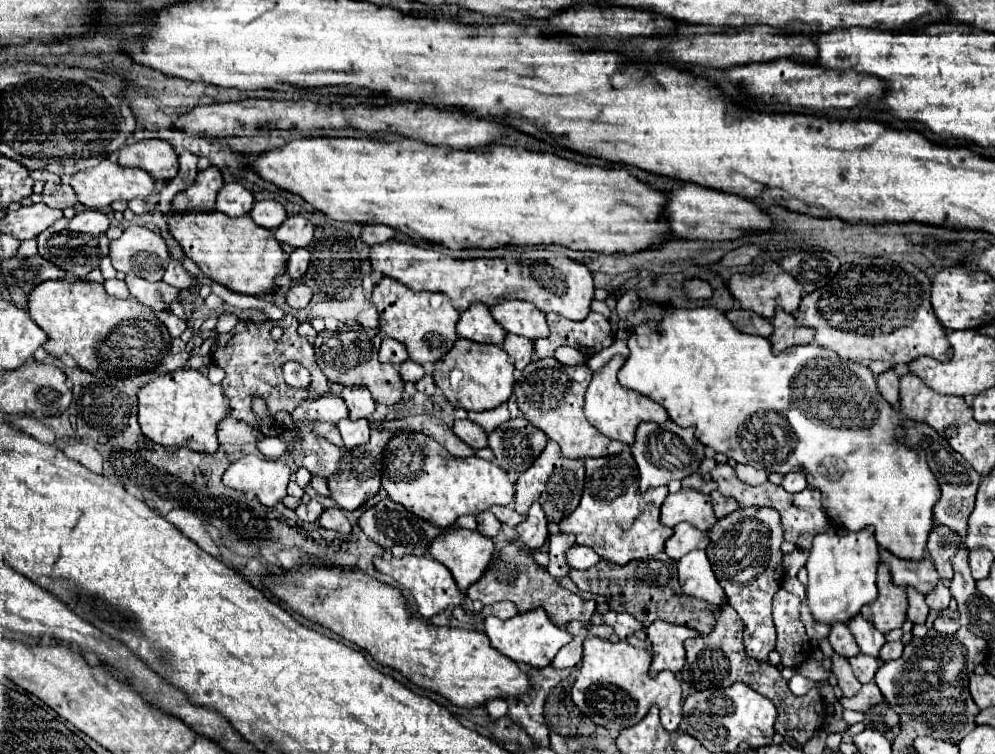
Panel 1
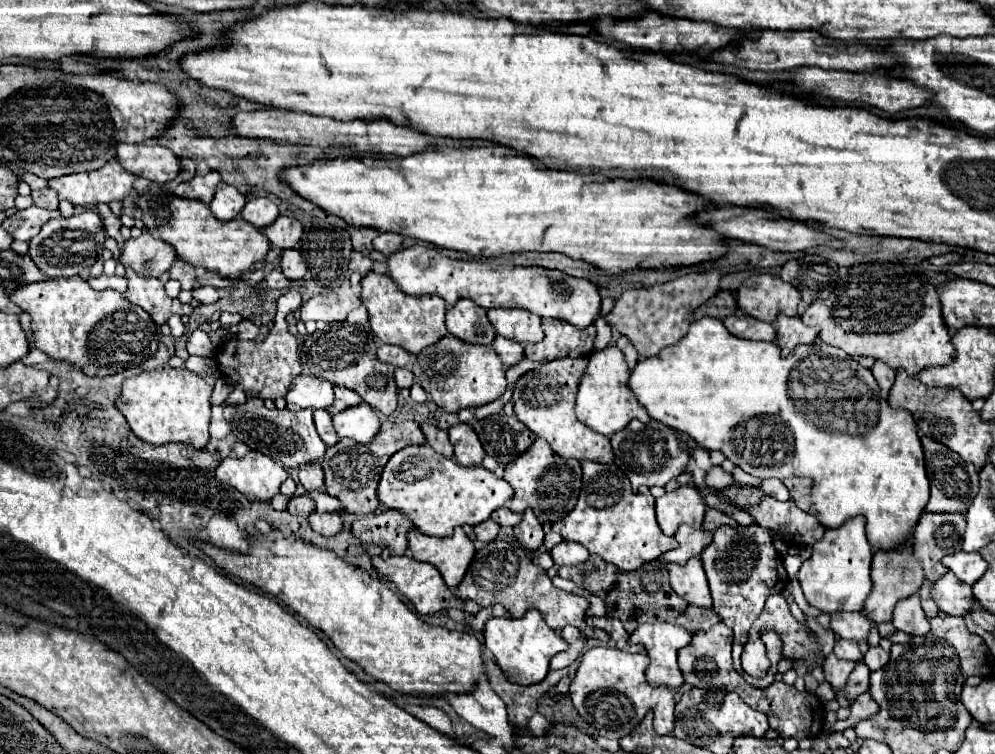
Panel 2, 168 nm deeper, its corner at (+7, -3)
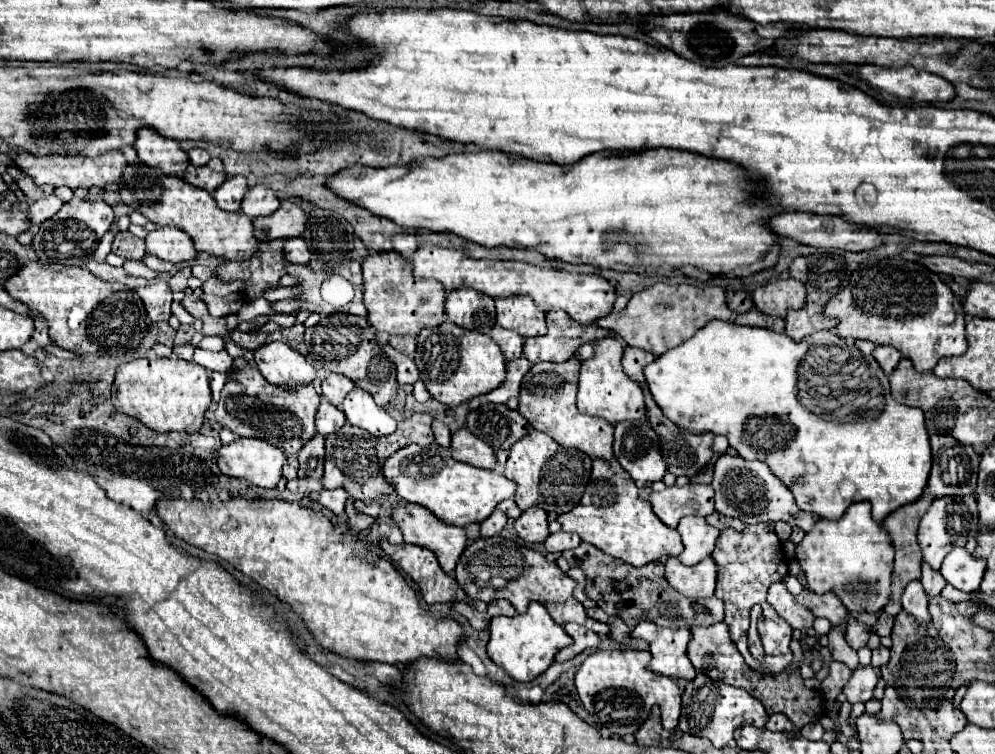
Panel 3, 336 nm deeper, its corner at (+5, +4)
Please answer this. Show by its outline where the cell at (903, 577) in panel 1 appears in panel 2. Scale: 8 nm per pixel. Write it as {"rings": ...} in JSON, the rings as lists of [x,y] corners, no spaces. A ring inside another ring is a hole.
{"rings":[[[946,573],[930,581],[930,587],[932,587],[932,599],[936,601],[940,611],[956,617],[962,617],[964,613],[970,611],[970,605],[974,599],[972,587],[956,579],[956,575]]]}

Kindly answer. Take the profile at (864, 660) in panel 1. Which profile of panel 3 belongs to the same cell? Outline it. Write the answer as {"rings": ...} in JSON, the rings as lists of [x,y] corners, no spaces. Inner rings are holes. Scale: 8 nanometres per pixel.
{"rings":[[[860,666],[854,670],[852,678],[848,680],[846,688],[842,690],[848,698],[848,702],[856,704],[856,702],[868,702],[874,694],[874,688],[876,688],[876,682],[878,682],[878,674],[872,666]]]}

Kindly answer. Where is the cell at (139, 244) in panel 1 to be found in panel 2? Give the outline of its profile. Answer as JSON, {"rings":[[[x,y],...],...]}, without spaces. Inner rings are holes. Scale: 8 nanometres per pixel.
{"rings":[[[144,231],[140,237],[124,241],[118,261],[140,277],[160,277],[172,267],[174,259],[176,251],[166,241],[160,241]]]}

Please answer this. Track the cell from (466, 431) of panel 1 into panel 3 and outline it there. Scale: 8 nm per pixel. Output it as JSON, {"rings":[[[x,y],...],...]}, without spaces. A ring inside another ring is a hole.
{"rings":[[[460,428],[456,434],[452,434],[450,452],[454,460],[470,464],[470,466],[478,466],[486,470],[494,470],[496,466],[494,450],[486,442],[470,434],[466,428]]]}

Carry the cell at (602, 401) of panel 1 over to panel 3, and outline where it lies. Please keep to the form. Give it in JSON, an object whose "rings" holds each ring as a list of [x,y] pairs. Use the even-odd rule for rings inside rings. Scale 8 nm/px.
{"rings":[[[606,336],[594,342],[594,356],[582,362],[580,380],[578,380],[578,410],[582,414],[610,420],[610,424],[646,418],[642,388],[624,374],[620,364],[622,354],[624,354],[624,344],[614,336]]]}

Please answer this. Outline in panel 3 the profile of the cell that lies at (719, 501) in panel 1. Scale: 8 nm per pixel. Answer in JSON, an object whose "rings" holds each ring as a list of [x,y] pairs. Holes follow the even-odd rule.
{"rings":[[[718,512],[706,516],[706,522],[718,530],[724,530],[724,528],[734,528],[734,530],[744,530],[744,524],[738,520],[738,518],[728,518],[728,516],[722,516]]]}

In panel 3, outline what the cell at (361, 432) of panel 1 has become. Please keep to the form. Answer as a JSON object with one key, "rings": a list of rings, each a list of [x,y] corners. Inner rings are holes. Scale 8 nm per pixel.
{"rings":[[[354,388],[342,402],[342,412],[346,414],[348,422],[368,430],[374,436],[386,436],[396,430],[396,420],[392,414],[374,404],[372,396],[362,390]]]}

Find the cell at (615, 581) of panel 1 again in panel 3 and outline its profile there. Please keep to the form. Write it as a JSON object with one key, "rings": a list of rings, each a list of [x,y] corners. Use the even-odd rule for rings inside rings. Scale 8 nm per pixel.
{"rings":[[[582,542],[578,548],[562,552],[572,568],[582,568],[586,574],[586,596],[592,598],[608,616],[620,616],[630,628],[642,620],[650,620],[666,628],[692,628],[710,626],[724,620],[724,604],[716,596],[712,598],[686,598],[678,594],[664,578],[664,564],[650,562],[640,568],[616,560],[598,548]]]}

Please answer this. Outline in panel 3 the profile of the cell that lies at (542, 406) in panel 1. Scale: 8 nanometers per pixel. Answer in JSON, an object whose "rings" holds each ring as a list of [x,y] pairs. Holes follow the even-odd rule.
{"rings":[[[570,358],[568,362],[538,362],[530,368],[530,372],[522,380],[520,388],[520,408],[518,412],[530,422],[534,430],[542,430],[552,436],[564,448],[576,448],[592,458],[612,458],[612,440],[614,426],[602,418],[584,416],[576,408],[576,386],[578,386],[578,370],[580,360]]]}

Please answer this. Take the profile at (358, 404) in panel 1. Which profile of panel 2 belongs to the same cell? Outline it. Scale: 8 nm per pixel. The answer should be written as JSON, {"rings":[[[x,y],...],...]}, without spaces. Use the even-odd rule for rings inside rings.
{"rings":[[[334,387],[334,393],[336,393],[336,399],[334,399],[332,407],[328,409],[332,415],[336,415],[336,413],[348,409],[348,407],[354,407],[354,405],[360,405],[360,403],[362,403],[360,395],[358,395],[356,391],[352,391],[352,389],[346,389],[346,387]]]}

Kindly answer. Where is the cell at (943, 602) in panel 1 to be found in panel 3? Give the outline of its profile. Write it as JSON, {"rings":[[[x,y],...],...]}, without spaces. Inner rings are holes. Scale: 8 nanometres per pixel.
{"rings":[[[926,562],[922,564],[922,578],[920,578],[920,582],[922,582],[922,586],[924,586],[924,592],[926,592],[930,598],[938,596],[938,594],[942,592],[942,588],[946,586],[944,576],[942,576],[938,570],[930,568],[930,564],[926,564]]]}

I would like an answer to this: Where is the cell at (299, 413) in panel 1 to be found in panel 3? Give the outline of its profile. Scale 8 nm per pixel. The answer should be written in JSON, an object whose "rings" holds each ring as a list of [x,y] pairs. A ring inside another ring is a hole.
{"rings":[[[268,342],[254,350],[254,362],[262,376],[274,386],[294,388],[316,380],[314,366],[284,342]]]}

